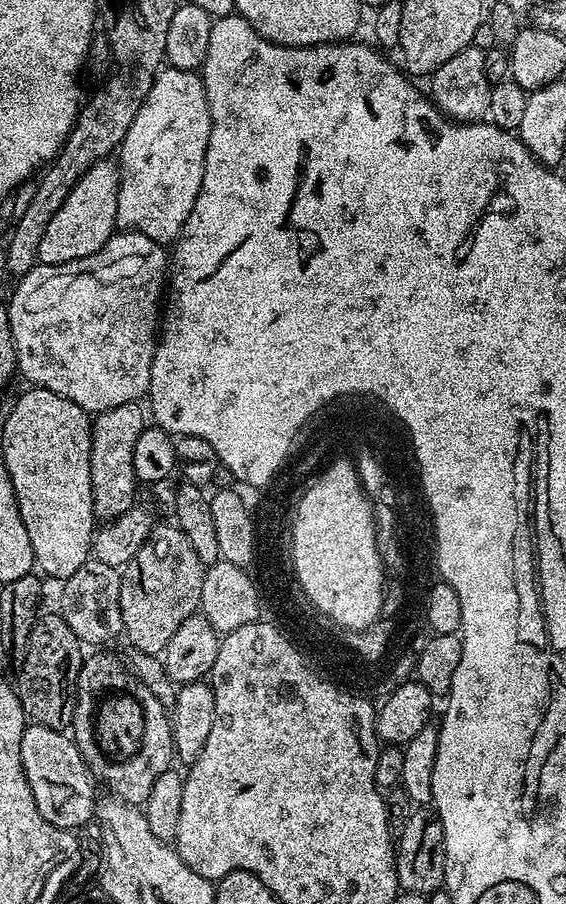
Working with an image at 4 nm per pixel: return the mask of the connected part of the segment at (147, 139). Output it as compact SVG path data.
M154 78L150 94L146 94L118 149L120 189L116 222L121 229L141 232L165 246L175 245L186 218L190 218L190 210L194 210L194 198L202 190L211 129L212 124L162 124L160 80Z

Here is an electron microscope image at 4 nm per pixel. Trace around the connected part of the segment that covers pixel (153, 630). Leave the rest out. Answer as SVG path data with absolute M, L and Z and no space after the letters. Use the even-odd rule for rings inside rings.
M153 525L149 539L128 562L120 580L123 633L131 649L157 656L163 653L180 624L199 611L205 571L205 565L177 525Z

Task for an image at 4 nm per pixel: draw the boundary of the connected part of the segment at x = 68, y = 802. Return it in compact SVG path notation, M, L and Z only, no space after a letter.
M29 723L23 732L21 757L30 790L37 803L38 812L46 822L74 832L77 828L93 821L97 795L94 794L94 780L81 756L79 743L66 736L61 729Z

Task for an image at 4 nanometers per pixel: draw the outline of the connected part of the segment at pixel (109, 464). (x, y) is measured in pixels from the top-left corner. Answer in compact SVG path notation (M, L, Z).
M139 403L114 406L105 412L95 413L92 420L90 486L97 521L117 520L137 503L138 481L134 474L134 442L138 442L138 434L142 434L146 427L146 412L140 407Z

